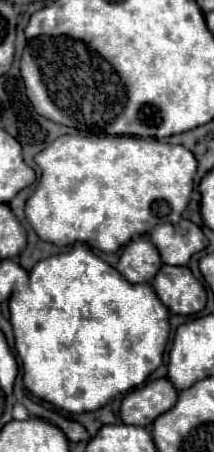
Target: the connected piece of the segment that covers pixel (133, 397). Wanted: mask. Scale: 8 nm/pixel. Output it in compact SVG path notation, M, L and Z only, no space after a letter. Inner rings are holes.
M155 379L127 393L121 401L121 419L129 425L149 425L171 409L177 401L177 391L167 379Z

